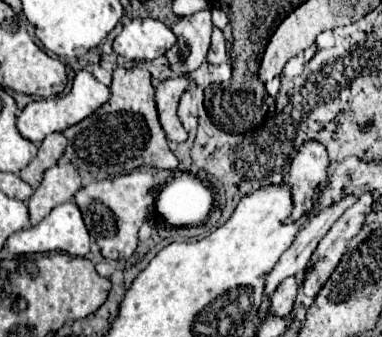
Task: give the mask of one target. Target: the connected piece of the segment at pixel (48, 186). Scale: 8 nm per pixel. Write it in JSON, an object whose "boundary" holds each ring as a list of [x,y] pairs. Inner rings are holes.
{"boundary":[[[60,163],[44,173],[42,183],[28,199],[30,223],[38,225],[56,205],[72,201],[80,189],[80,175],[72,163]]]}

